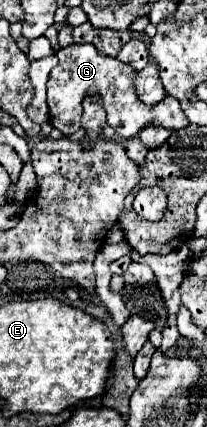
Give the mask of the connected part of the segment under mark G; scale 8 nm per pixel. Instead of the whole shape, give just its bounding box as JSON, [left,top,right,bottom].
[47,43,189,139]

